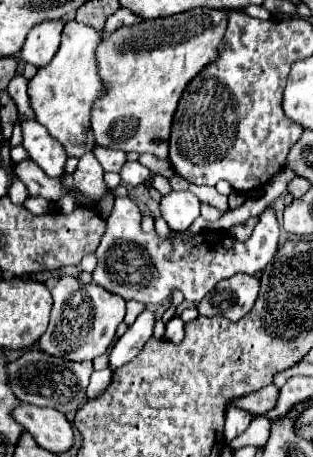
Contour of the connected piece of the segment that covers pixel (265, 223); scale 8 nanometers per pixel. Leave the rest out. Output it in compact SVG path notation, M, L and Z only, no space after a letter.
M117 197L115 207L107 219L107 231L97 247L99 261L97 261L97 267L93 271L93 283L105 287L107 291L111 291L115 295L121 295L125 301L135 299L135 301L141 301L145 305L163 303L167 297L171 297L173 289L179 289L185 295L185 301L199 303L221 279L233 277L237 273L255 275L257 271L265 269L265 265L275 257L277 239L279 239L279 223L275 219L275 209L271 209L271 207L267 207L259 215L259 223L257 223L253 235L245 243L235 241L227 233L211 233L211 231L193 235L189 239L161 239L161 237L157 237L155 231L151 231L151 233L141 231L139 207L129 197Z

